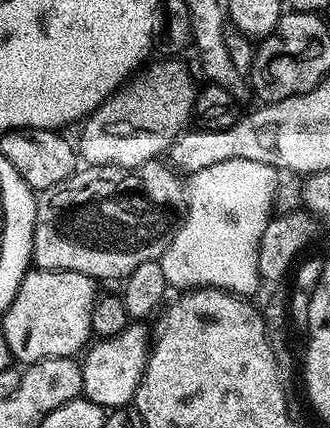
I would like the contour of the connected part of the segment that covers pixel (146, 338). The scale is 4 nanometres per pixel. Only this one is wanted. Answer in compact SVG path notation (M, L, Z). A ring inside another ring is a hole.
M143 322L128 323L127 328L121 334L108 340L99 340L96 343L95 356L84 355L82 357L82 395L86 399L97 402L104 410L122 408L134 401L135 391L143 377L149 349L153 343L152 333L147 333L147 326Z

